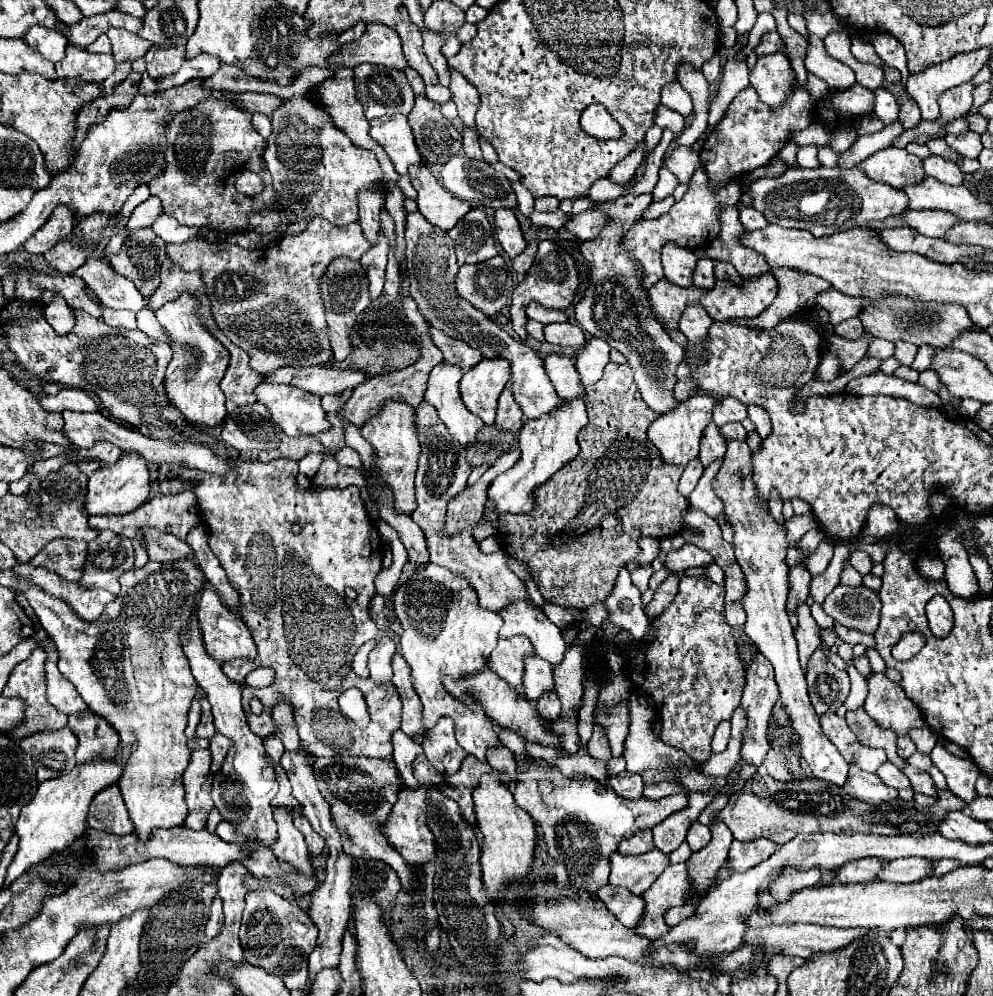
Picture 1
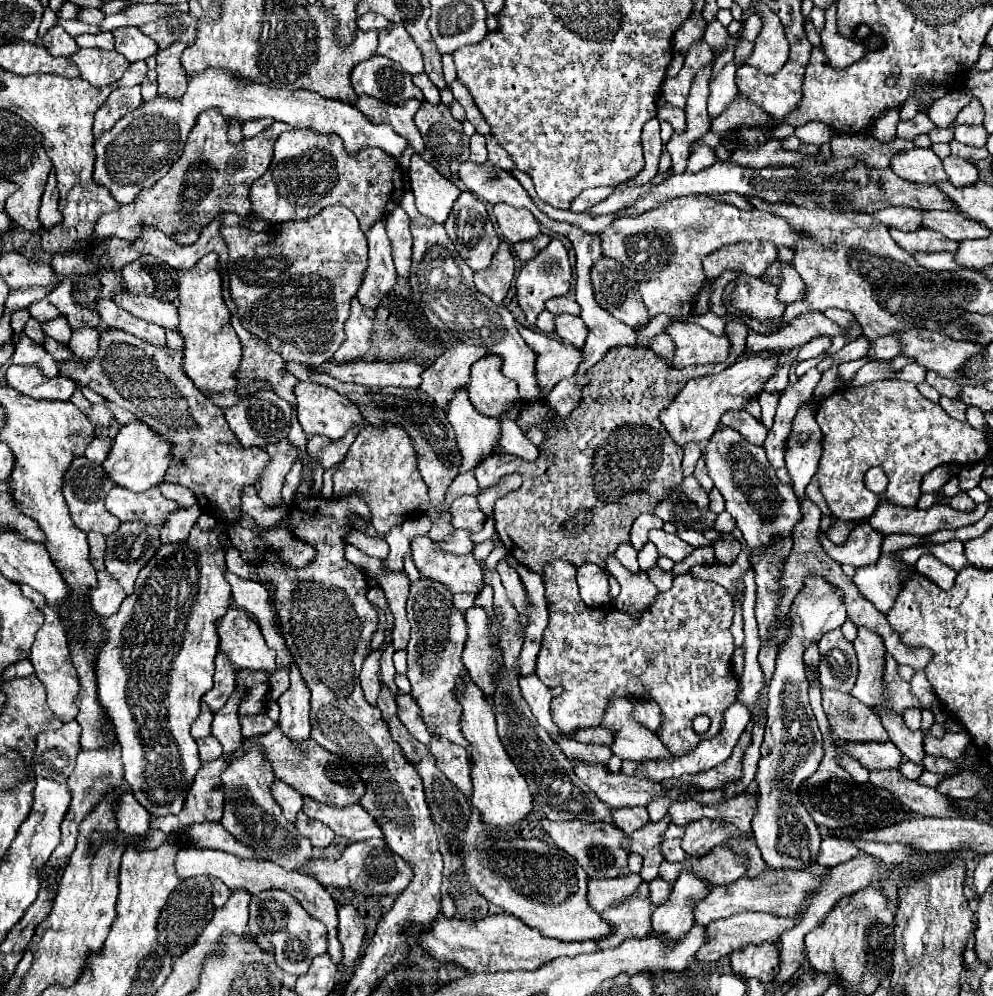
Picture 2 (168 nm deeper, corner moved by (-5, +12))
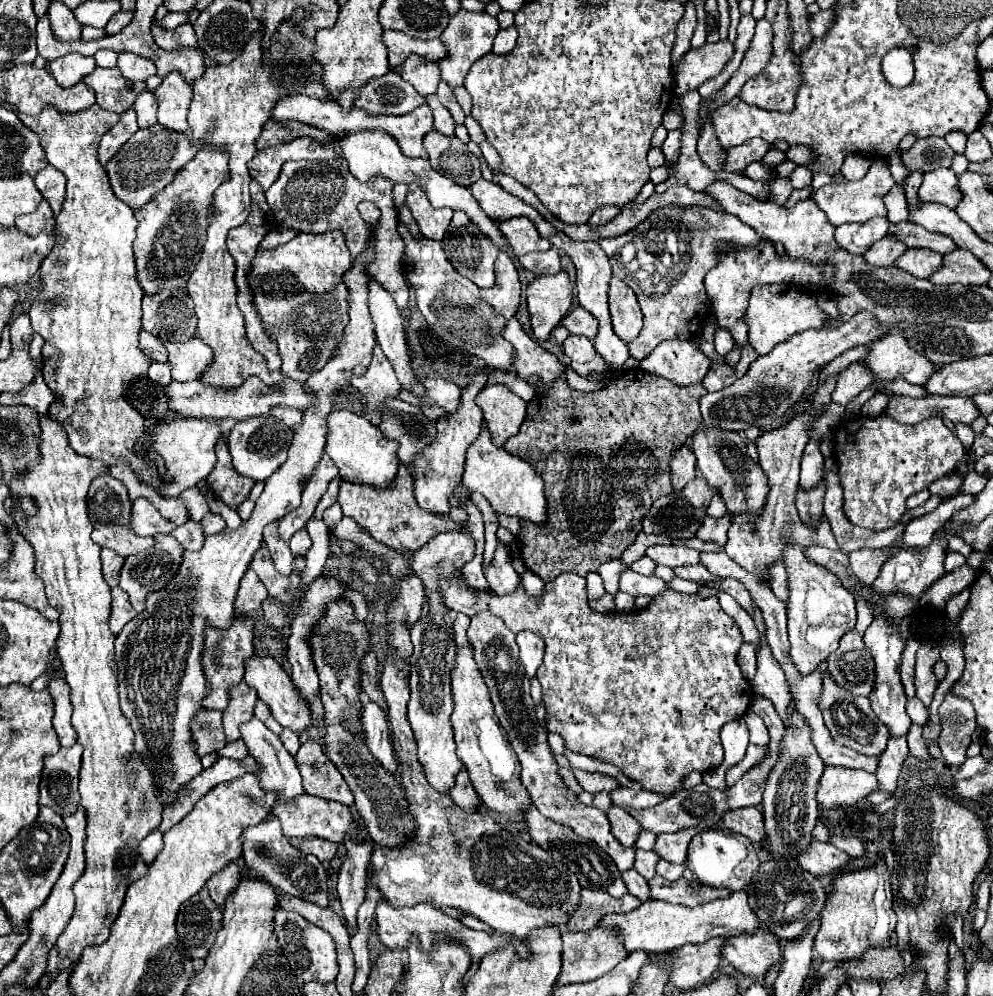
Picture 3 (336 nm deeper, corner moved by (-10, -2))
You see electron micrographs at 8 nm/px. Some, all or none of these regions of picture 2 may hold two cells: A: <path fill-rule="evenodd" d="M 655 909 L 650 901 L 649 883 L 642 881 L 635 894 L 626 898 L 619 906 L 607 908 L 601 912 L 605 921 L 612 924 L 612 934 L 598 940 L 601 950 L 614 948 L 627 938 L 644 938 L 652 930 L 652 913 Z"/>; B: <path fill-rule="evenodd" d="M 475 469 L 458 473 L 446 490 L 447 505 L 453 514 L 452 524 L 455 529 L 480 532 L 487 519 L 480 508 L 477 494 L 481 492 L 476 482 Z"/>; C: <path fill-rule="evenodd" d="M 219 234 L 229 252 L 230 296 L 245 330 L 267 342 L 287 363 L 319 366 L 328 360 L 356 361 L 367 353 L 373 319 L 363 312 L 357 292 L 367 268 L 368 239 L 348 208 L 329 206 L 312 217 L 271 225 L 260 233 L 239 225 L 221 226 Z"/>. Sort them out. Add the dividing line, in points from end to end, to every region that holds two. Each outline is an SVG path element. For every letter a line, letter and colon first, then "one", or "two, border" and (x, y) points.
A: one
B: two, border (476, 496), (464, 493), (459, 495), (450, 505)
C: two, border (356, 297), (349, 303), (349, 312), (343, 328), (345, 337), (333, 353), (333, 359)

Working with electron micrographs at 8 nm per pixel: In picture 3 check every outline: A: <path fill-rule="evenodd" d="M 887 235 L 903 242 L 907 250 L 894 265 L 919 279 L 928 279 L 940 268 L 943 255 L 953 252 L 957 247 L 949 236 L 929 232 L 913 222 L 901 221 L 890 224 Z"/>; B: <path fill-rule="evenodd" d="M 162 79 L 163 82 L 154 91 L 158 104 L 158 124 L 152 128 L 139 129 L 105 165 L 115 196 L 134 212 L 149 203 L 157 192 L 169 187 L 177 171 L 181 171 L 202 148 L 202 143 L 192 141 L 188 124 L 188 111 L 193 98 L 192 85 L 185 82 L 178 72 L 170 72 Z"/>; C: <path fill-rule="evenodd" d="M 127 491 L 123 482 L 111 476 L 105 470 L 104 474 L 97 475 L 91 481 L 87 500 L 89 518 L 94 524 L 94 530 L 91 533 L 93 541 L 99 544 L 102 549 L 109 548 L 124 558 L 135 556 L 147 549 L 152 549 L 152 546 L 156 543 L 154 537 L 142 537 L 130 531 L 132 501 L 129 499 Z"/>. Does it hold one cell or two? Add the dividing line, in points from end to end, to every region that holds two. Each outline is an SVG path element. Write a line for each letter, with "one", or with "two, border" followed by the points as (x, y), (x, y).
A: two, border (908, 249), (910, 247), (928, 248), (942, 255)
B: two, border (158, 123), (168, 129), (179, 131), (191, 139)
C: one

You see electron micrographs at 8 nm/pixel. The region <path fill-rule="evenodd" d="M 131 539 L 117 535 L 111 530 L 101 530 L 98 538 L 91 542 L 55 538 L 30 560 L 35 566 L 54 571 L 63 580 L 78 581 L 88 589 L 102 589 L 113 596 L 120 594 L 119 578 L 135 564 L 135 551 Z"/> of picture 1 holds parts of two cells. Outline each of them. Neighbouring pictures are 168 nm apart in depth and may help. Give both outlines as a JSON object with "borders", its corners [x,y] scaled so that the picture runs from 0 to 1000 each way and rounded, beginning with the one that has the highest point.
{"borders":[[[[102,532],[99,540],[89,545],[89,558],[80,585],[89,591],[103,591],[114,598],[121,596],[120,580],[136,566],[132,541],[112,532]]],[[[60,539],[47,546],[30,562],[30,565],[54,573],[68,584],[80,584],[88,558],[89,544]]]]}

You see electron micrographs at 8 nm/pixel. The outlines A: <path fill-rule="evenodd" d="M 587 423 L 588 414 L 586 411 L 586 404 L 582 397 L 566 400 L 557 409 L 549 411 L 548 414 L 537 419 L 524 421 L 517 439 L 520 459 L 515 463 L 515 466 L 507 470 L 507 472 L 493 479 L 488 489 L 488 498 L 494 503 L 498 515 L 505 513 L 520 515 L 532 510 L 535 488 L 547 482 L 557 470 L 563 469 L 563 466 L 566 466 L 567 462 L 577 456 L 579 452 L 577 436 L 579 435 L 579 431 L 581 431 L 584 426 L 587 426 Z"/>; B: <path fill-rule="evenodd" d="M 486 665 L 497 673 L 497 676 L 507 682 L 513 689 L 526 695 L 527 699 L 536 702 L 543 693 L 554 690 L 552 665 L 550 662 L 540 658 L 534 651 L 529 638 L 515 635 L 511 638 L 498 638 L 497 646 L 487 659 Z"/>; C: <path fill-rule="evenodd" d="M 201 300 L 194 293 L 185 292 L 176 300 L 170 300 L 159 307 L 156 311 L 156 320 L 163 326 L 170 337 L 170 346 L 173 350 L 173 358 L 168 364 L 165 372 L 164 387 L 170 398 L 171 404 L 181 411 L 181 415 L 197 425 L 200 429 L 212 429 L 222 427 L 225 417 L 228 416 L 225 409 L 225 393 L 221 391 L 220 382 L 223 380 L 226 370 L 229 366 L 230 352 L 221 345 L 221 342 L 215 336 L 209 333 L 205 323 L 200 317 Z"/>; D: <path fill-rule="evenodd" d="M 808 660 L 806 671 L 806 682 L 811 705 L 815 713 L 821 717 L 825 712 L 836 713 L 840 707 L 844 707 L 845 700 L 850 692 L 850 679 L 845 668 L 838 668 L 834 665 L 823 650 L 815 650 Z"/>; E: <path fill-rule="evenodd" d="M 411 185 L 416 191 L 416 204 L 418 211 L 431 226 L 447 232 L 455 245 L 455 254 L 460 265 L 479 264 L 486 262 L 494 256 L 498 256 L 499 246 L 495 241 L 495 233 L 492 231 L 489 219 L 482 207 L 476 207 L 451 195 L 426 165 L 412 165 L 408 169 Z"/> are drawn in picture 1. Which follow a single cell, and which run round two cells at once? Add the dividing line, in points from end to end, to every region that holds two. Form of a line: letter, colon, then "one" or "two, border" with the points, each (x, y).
A: one
B: two, border (534, 651), (523, 660), (522, 689)
C: one
D: one
E: two, border (472, 205), (454, 226), (446, 231)

